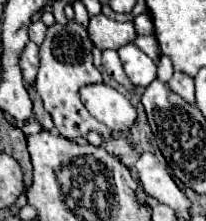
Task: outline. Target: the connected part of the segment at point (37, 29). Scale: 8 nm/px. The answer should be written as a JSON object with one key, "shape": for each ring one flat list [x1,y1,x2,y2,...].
{"shape":[[33,19,31,25,29,25,29,39,35,41,37,45,41,45,41,43,43,43,43,37,45,37,45,29,47,29,47,27,45,27,43,21]]}

